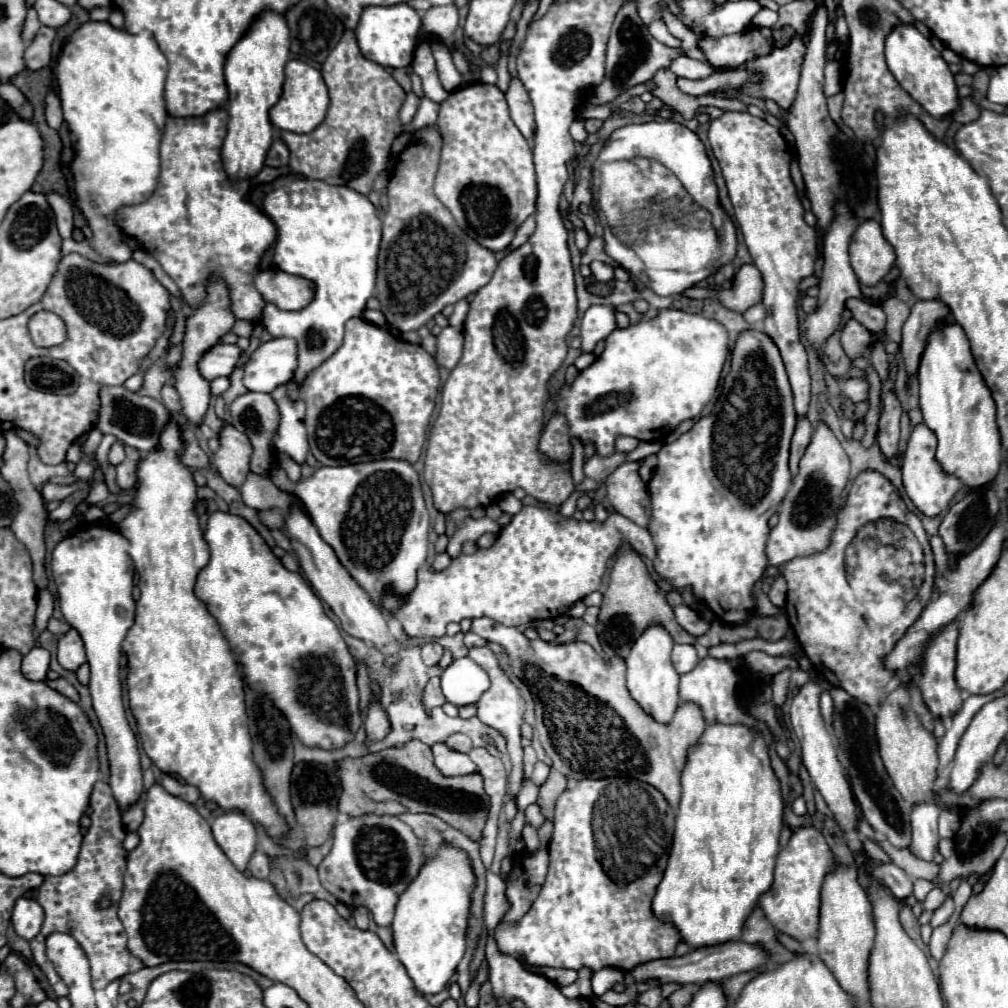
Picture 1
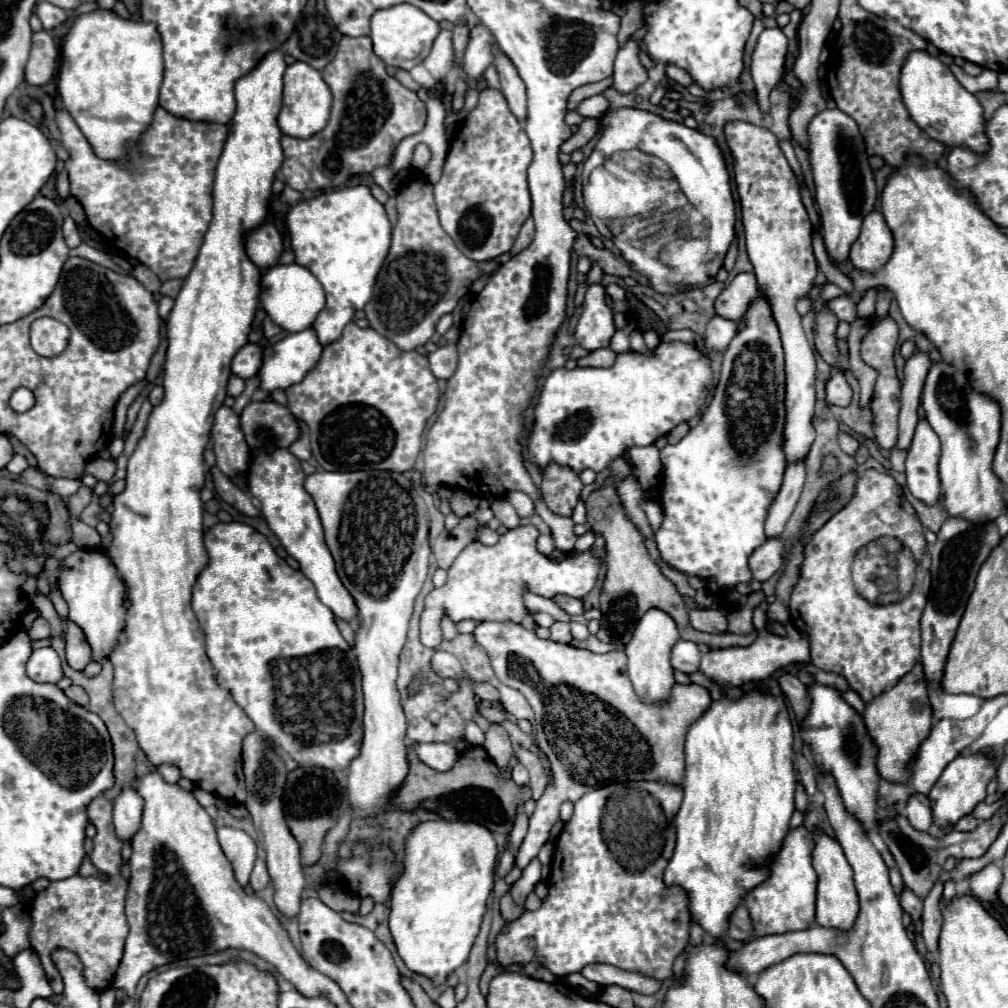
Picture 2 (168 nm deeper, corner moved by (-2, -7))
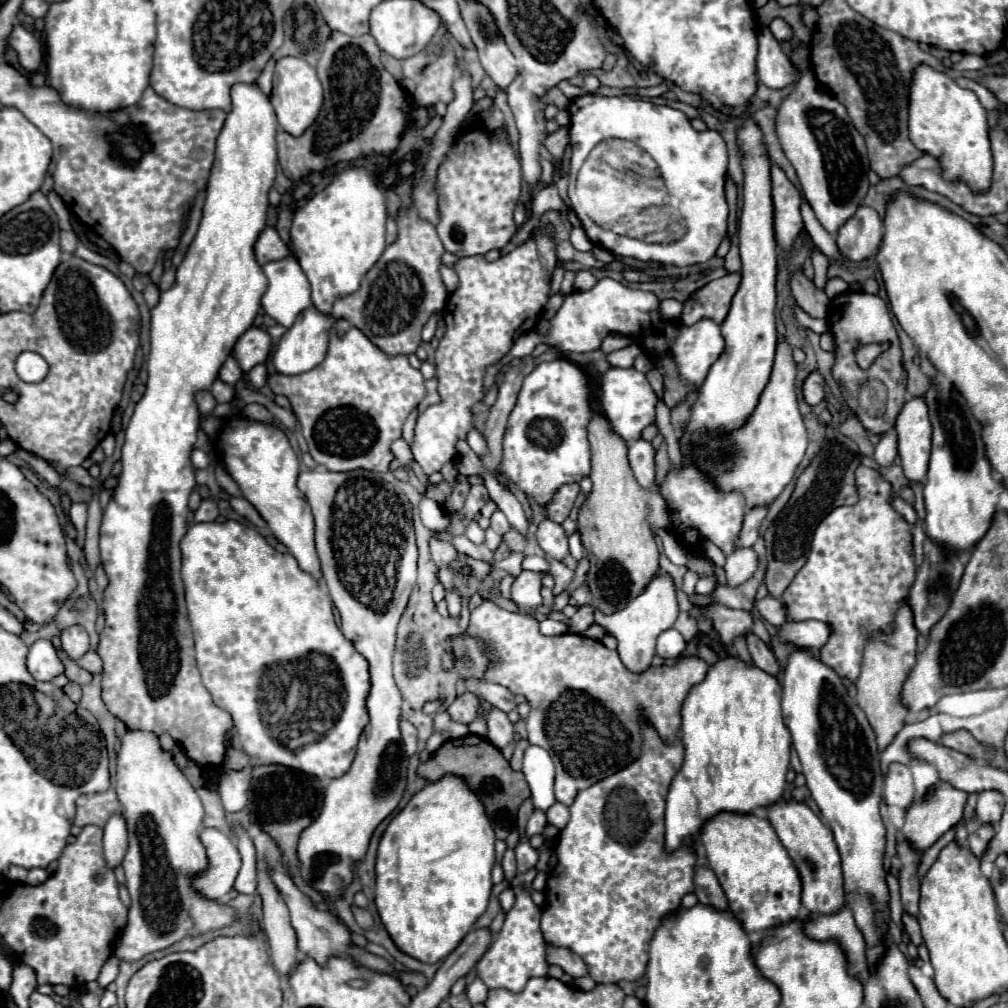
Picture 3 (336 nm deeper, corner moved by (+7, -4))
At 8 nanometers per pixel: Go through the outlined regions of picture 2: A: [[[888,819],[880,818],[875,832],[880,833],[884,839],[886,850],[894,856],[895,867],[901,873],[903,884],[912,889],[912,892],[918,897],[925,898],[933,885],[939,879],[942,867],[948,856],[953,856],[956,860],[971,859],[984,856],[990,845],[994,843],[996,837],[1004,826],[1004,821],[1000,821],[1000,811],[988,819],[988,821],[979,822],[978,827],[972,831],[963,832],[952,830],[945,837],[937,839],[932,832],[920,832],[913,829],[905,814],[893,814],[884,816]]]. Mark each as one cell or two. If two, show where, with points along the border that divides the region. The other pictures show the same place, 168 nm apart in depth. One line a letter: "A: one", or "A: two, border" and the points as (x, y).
A: one

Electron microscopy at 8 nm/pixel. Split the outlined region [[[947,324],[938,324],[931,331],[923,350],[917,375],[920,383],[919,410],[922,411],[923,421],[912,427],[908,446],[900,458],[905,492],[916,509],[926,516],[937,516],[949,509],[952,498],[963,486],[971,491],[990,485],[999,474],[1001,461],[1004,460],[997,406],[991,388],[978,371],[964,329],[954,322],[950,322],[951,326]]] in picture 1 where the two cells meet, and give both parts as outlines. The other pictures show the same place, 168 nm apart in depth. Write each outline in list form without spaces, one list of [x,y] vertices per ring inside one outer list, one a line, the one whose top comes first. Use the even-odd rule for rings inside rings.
[[[950,322],[938,324],[928,336],[927,345],[922,353],[917,375],[920,383],[919,410],[922,411],[924,424],[936,434],[938,443],[935,452],[936,461],[940,468],[963,483],[969,491],[987,487],[995,480],[1004,460],[1004,451],[997,424],[997,406],[991,388],[984,382],[984,378],[976,365],[971,346],[964,329]]]
[[[922,421],[912,427],[908,446],[900,458],[905,492],[916,509],[926,516],[937,516],[949,509],[952,498],[958,493],[958,489],[964,486],[958,478],[949,476],[940,468],[935,458],[937,443],[936,434]]]

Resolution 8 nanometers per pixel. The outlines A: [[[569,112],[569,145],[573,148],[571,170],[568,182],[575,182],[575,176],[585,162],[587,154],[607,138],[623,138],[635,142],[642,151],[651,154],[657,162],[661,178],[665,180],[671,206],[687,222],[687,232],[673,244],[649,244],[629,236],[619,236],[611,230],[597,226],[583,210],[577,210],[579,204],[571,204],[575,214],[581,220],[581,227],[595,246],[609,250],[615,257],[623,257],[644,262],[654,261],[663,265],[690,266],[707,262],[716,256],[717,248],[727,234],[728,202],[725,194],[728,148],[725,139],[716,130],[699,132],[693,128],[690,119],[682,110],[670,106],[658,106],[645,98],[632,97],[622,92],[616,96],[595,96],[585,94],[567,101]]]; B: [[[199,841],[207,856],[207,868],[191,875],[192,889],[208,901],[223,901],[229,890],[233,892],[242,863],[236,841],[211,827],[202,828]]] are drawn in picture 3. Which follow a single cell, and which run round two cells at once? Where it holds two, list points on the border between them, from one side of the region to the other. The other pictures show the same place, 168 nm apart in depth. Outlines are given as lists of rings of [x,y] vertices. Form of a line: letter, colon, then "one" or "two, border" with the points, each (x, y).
A: one
B: one

